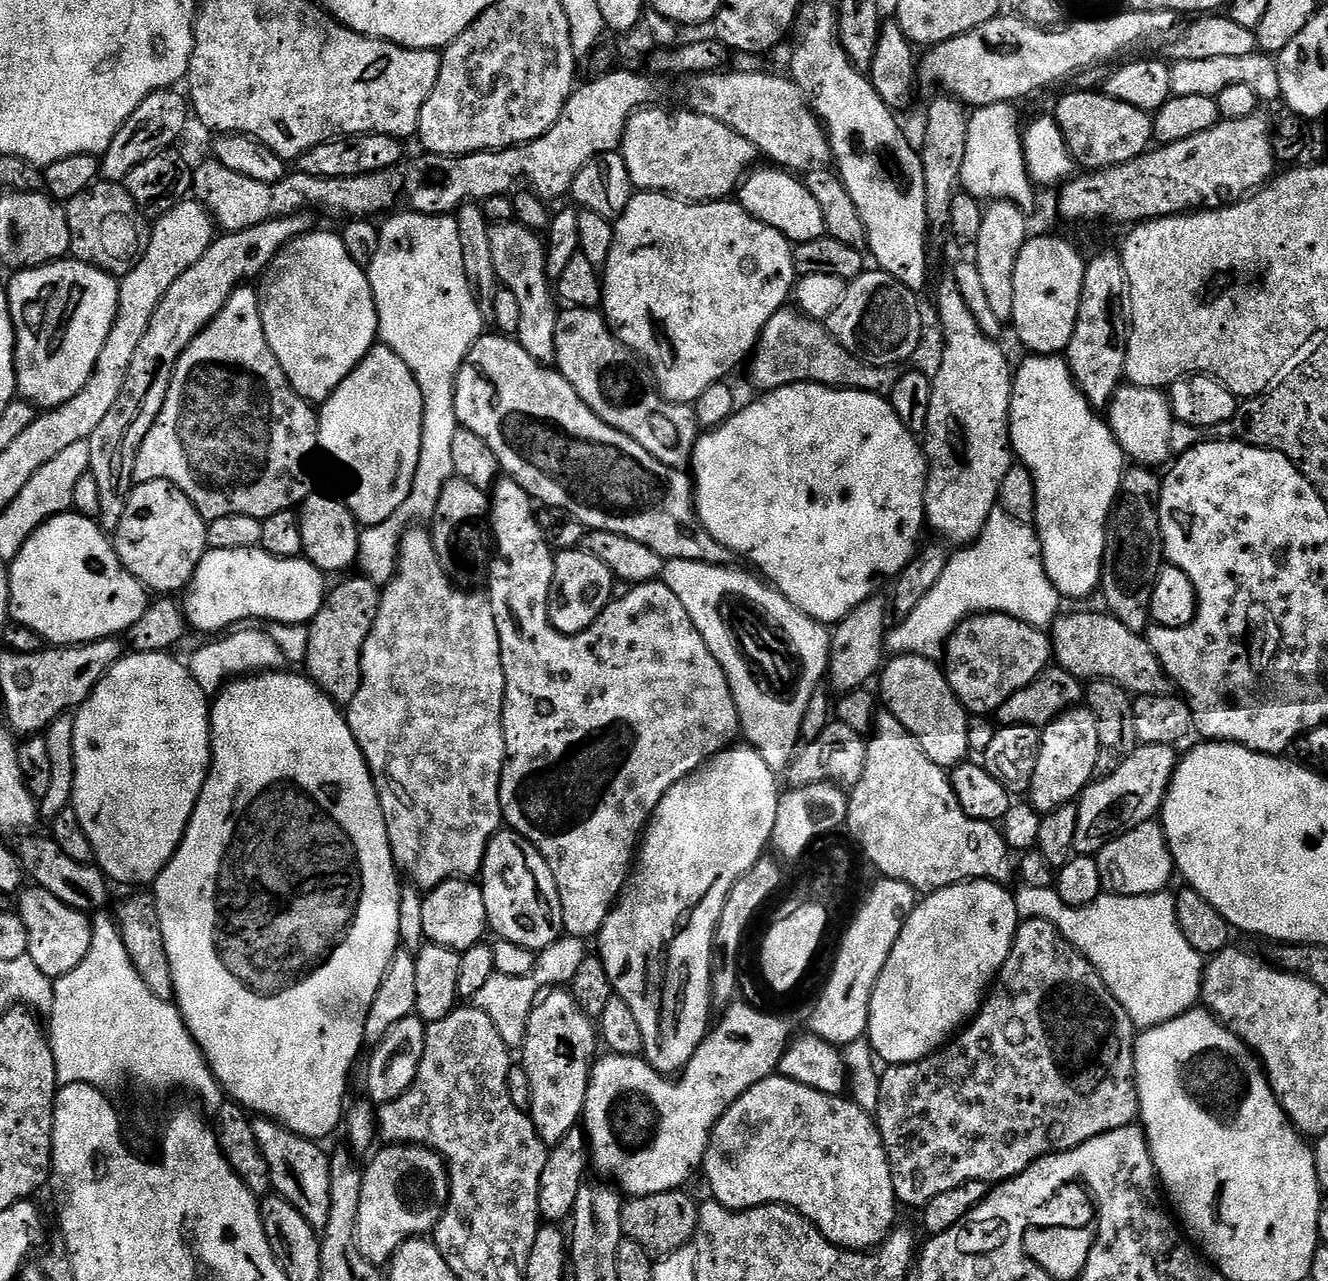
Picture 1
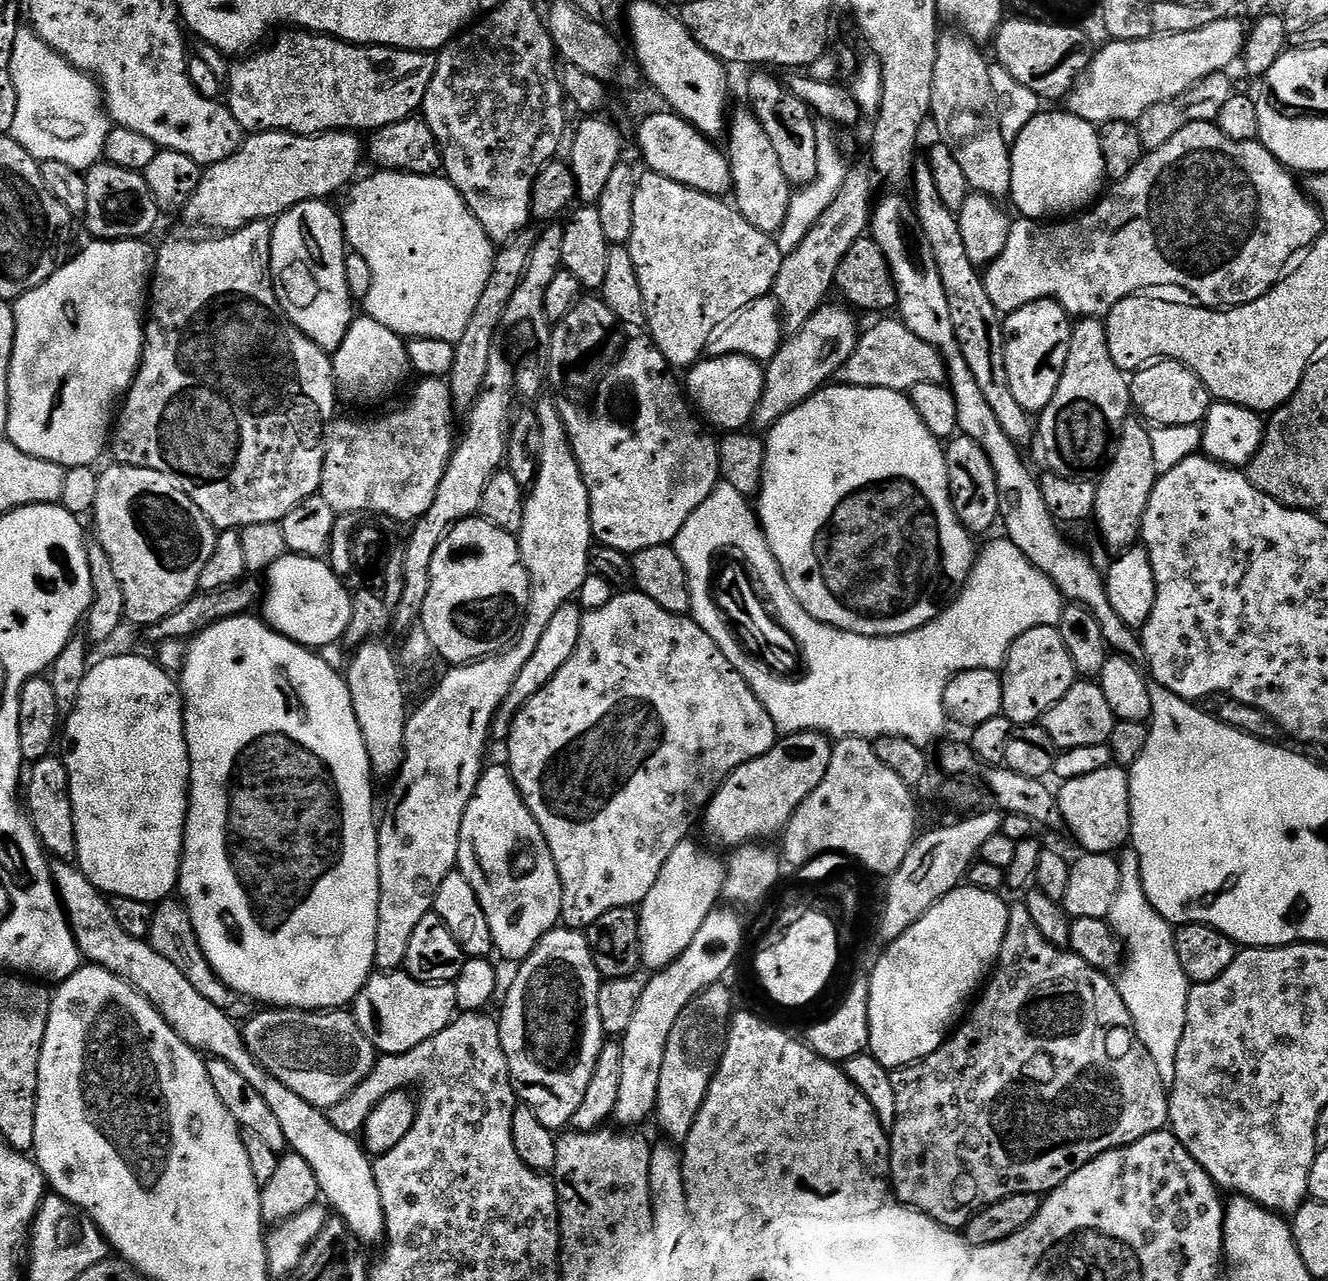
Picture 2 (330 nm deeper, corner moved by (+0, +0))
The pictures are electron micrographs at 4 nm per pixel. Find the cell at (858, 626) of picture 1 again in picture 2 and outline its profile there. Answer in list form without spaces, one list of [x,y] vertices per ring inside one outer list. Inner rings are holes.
[[[794,732],[777,739],[775,746],[766,754],[748,760],[738,770],[734,770],[716,789],[708,807],[703,809],[704,824],[708,832],[716,840],[727,846],[739,846],[753,842],[764,842],[775,834],[783,833],[784,827],[796,813],[796,807],[826,778],[826,770],[830,766],[833,741],[823,732]]]

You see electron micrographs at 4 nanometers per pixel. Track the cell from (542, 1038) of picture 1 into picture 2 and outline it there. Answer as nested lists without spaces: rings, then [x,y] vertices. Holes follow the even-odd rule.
[[[557,926],[543,936],[534,951],[517,968],[520,969],[517,970],[516,977],[513,978],[512,985],[508,988],[508,997],[504,1000],[504,1009],[498,1012],[500,1041],[502,1042],[502,1050],[508,1059],[508,1069],[512,1075],[512,1089],[515,1090],[517,1097],[523,1101],[526,1107],[534,1110],[534,1114],[538,1114],[538,1122],[542,1122],[542,1126],[553,1130],[564,1130],[571,1125],[574,1110],[578,1110],[579,1104],[582,1103],[582,1097],[586,1095],[586,1086],[590,1083],[590,1074],[594,1074],[594,1062],[598,1062],[598,1054],[606,1039],[602,1018],[598,1015],[598,990],[602,983],[602,977],[594,966],[594,958],[588,945],[587,935],[583,931],[563,926]]]

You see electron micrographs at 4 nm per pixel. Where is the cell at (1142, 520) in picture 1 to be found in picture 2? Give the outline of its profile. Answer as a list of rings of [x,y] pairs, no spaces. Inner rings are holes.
[[[1129,418],[1124,421],[1116,447],[1106,467],[1099,473],[1096,485],[1094,525],[1110,547],[1123,550],[1141,539],[1142,518],[1146,514],[1146,506],[1157,479],[1150,431],[1143,419]]]

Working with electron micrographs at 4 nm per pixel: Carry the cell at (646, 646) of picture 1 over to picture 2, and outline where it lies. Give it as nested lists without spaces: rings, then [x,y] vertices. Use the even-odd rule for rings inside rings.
[[[638,590],[617,591],[600,609],[585,611],[582,634],[570,662],[566,662],[566,666],[562,666],[562,670],[558,670],[558,674],[554,674],[554,678],[550,678],[550,682],[546,682],[546,686],[542,686],[542,690],[538,690],[538,694],[527,700],[513,716],[512,729],[508,731],[506,741],[506,767],[512,773],[512,780],[530,814],[534,814],[534,822],[538,822],[558,870],[562,886],[560,919],[563,927],[586,930],[598,922],[606,910],[636,908],[643,904],[654,882],[658,882],[658,874],[662,874],[666,858],[670,858],[673,850],[689,839],[692,815],[708,807],[708,801],[730,773],[748,760],[769,752],[777,739],[778,733],[770,714],[766,714],[746,678],[734,670],[726,654],[722,654],[718,642],[714,642],[714,638],[710,638],[710,634],[706,634],[706,630],[702,630],[691,615],[662,610],[654,598],[646,598],[646,594]]]

